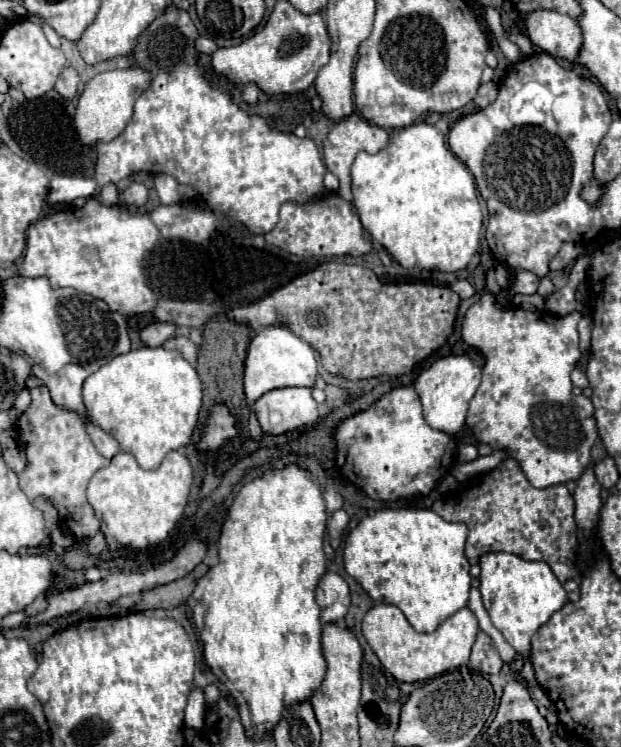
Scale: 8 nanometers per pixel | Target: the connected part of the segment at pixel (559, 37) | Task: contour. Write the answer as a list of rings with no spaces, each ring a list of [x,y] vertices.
[[[532,10],[524,12],[522,20],[526,24],[528,38],[540,50],[560,56],[564,60],[576,60],[582,36],[580,28],[570,16],[552,10]]]

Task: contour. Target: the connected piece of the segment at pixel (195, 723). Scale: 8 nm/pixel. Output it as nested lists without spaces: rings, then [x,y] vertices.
[[[192,686],[190,696],[188,696],[188,706],[186,706],[186,726],[192,726],[196,730],[202,728],[202,714],[206,710],[204,702],[204,692],[198,686]]]

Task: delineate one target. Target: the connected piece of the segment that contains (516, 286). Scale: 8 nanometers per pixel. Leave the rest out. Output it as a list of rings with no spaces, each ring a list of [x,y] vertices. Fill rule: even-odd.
[[[518,272],[512,282],[512,292],[514,294],[534,294],[536,292],[534,278],[536,278],[536,288],[538,288],[538,282],[540,282],[538,276],[534,276],[532,272]]]

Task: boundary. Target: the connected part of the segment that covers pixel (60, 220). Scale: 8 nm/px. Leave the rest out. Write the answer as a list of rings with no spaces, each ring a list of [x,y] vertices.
[[[88,198],[82,208],[54,212],[28,228],[26,254],[18,274],[26,278],[48,278],[52,288],[74,288],[104,300],[112,312],[124,318],[148,314],[158,298],[148,288],[142,260],[160,242],[160,234],[148,214],[136,214],[122,206],[104,206]]]

